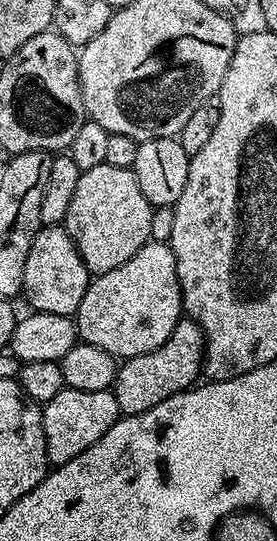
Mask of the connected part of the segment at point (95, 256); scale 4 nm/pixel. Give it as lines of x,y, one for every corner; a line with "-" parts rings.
103,162
97,168
89,168
80,173
77,189
73,191
73,201
69,203
65,229
77,252
81,252
81,260
85,260
88,271
98,276
113,272
113,268
121,268
121,264
125,264
129,256
133,256
151,241
149,224
152,209
151,201
145,196
145,192
141,192
134,169
113,168
113,164

